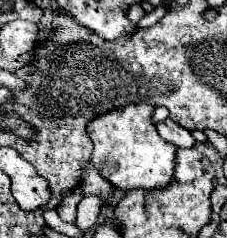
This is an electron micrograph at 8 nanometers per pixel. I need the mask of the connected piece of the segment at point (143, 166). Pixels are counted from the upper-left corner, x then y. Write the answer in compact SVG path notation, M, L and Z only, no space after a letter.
M129 104L105 114L99 114L87 124L87 134L93 140L91 164L109 180L115 188L133 190L133 188L163 188L171 182L175 172L175 154L177 148L159 138L155 124L151 120L155 106L151 104Z

